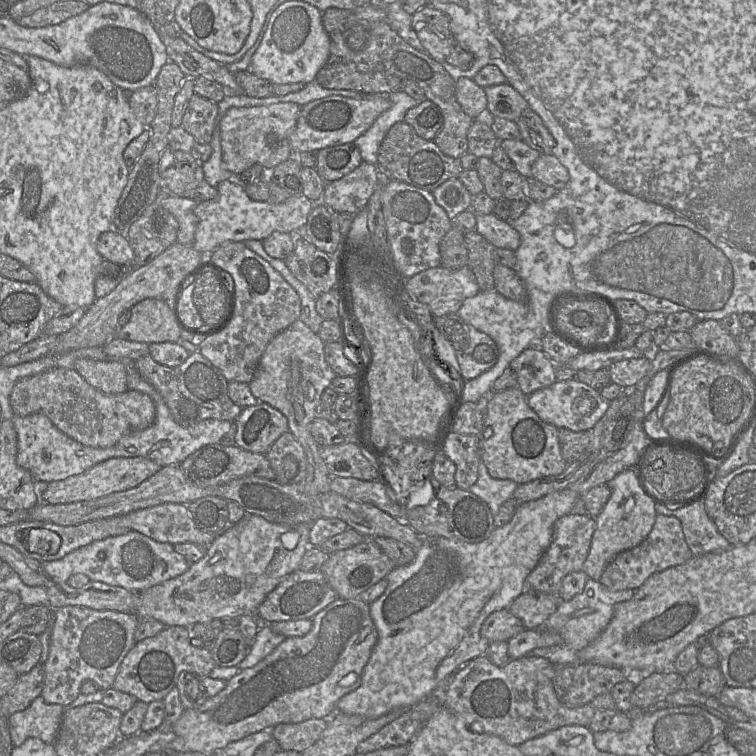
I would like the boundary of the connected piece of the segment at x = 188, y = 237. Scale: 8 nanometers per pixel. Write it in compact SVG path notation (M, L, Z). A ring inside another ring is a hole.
M161 192L154 203L159 203L176 218L179 225L177 243L192 246L198 225L198 217L195 214L198 202L191 198Z

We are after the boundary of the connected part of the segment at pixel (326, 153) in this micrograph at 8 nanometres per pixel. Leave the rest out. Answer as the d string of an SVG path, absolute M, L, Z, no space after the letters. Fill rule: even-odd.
M353 143L318 150L316 170L325 182L342 178L362 163L360 149Z

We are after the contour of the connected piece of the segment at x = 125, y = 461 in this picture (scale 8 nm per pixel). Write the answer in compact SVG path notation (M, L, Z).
M116 457L105 460L64 480L48 483L42 498L49 504L69 504L79 501L90 501L113 493L134 488L154 475L162 468L157 462L144 457Z

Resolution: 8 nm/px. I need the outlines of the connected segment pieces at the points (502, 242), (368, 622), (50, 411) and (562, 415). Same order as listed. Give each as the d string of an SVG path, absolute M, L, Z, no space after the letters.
M494 213L477 214L476 231L496 248L516 251L521 243L521 235L508 221L498 218Z
M338 598L312 618L312 627L304 636L286 637L270 654L250 668L241 669L227 681L226 686L203 703L184 709L172 724L163 724L153 731L173 731L176 739L169 752L222 753L230 743L250 734L272 730L278 724L299 723L310 718L329 719L336 711L337 702L361 685L363 669L378 640L370 615L370 605L360 598Z
M56 368L19 380L10 395L15 414L45 414L64 434L93 448L114 446L124 435L151 426L156 417L153 400L137 390L105 394L87 383L74 368Z
M577 379L556 381L548 387L527 395L527 401L543 421L558 429L567 428L575 432L592 430L610 405L610 402L601 396L600 391Z

